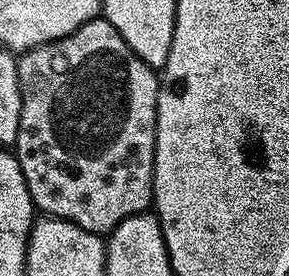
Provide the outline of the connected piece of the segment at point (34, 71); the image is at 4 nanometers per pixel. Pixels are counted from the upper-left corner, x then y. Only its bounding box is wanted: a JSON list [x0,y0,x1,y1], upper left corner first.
[16,17,159,236]

